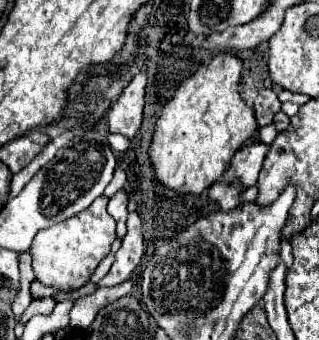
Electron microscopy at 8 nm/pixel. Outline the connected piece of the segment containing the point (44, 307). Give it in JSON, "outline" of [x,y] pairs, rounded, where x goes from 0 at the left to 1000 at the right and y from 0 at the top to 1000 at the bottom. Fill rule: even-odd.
{"outline":[[[166,874],[100,882],[88,906],[69,924],[60,950],[78,953],[97,932],[116,924],[154,929],[163,921],[172,897],[176,885]]]}

